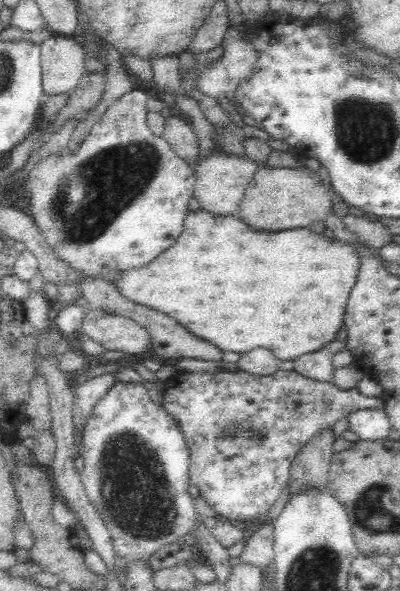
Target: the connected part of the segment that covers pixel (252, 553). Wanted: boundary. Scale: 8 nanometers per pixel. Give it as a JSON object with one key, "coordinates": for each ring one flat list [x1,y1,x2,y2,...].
{"coordinates":[[267,519,265,525,251,534,240,558,263,570,274,559,274,541,274,523,273,520]]}

